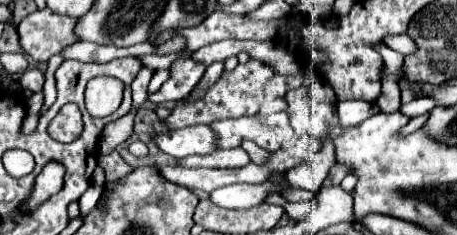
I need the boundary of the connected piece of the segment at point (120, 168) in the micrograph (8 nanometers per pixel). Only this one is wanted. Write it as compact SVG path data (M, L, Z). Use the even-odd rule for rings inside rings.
M111 151L109 155L99 157L99 167L105 171L105 193L111 193L111 185L121 179L123 175L131 173L131 167L121 159L121 155L117 151Z

